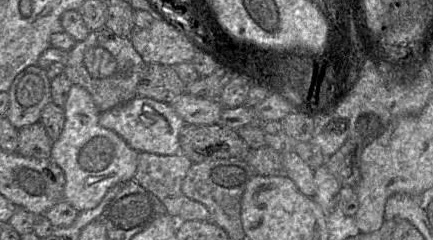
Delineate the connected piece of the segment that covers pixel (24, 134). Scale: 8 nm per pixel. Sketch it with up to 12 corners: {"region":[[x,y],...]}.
{"region":[[41,122],[18,131],[17,153],[51,159],[53,141]]}

